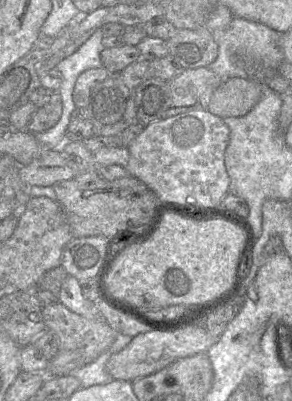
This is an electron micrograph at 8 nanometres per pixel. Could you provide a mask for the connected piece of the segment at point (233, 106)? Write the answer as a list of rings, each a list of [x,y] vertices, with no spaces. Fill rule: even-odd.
[[[231,78],[214,91],[207,110],[218,117],[242,117],[260,100],[262,83],[249,78]]]

